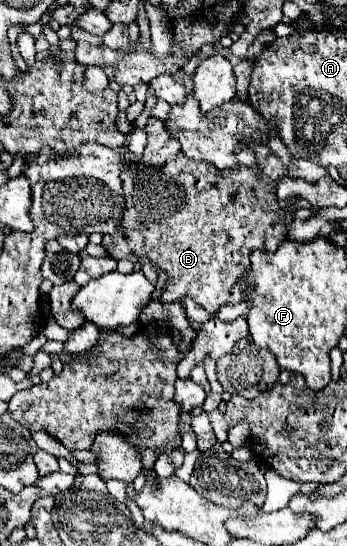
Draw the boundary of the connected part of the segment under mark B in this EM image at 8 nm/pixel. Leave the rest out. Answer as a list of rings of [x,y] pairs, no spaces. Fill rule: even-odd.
[[[183,153],[169,159],[163,167],[141,167],[137,173],[123,173],[123,195],[125,195],[125,213],[121,217],[123,229],[103,235],[103,247],[113,259],[129,259],[137,263],[139,259],[149,259],[159,265],[167,275],[167,283],[161,291],[161,301],[173,303],[185,297],[191,297],[205,311],[215,315],[227,303],[241,303],[245,293],[253,293],[253,285],[247,283],[241,287],[247,271],[251,269],[249,255],[255,249],[279,247],[287,239],[287,227],[283,223],[283,209],[277,205],[275,185],[283,177],[299,177],[309,183],[317,183],[327,171],[321,165],[311,161],[295,159],[291,165],[283,165],[273,153],[267,159],[255,159],[253,167],[235,167],[235,169],[215,169],[207,163],[187,161]],[[155,197],[163,197],[155,205]]]

